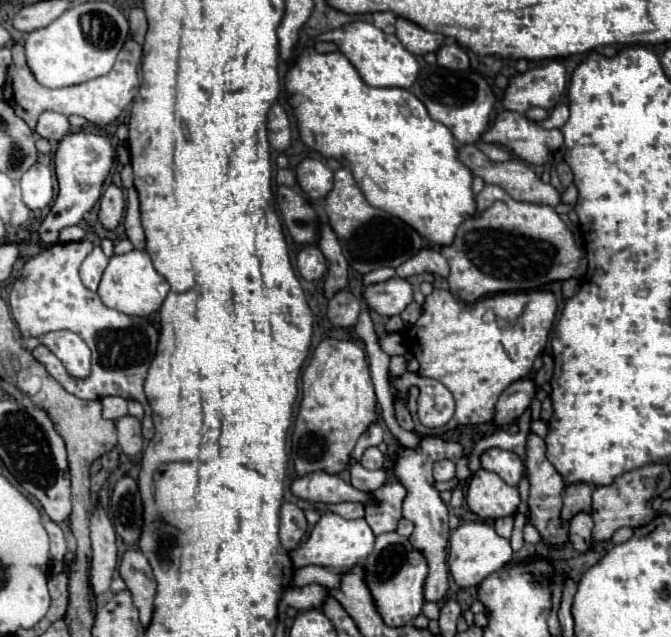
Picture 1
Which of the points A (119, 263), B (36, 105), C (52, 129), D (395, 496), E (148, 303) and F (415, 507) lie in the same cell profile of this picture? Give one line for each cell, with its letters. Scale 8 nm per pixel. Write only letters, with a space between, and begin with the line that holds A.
A E
B
C
D
F

